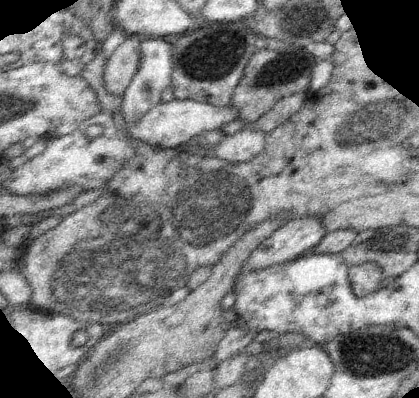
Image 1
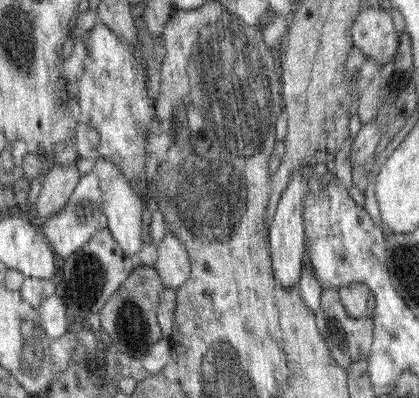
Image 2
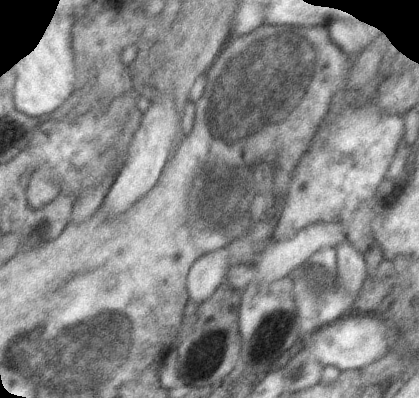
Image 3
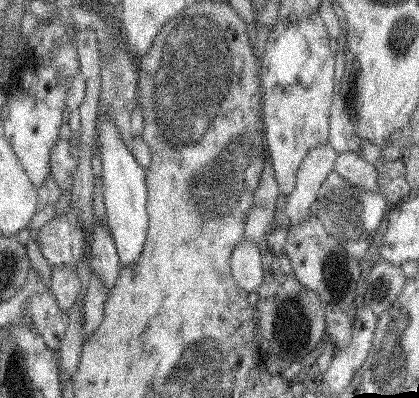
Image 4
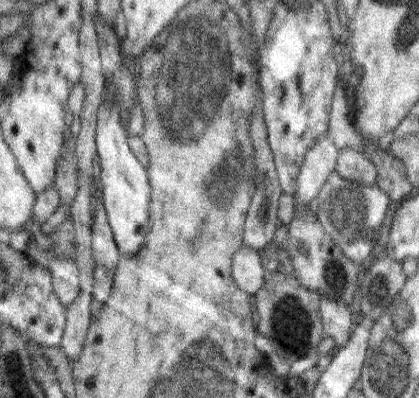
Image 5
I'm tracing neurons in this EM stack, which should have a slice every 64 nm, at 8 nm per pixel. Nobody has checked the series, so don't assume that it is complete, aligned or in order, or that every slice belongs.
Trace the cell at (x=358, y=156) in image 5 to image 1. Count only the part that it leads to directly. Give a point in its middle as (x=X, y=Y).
(x=118, y=70)

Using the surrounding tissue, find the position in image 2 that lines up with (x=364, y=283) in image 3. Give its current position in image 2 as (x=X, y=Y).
(x=38, y=187)

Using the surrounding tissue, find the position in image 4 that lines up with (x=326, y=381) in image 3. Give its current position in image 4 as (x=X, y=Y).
(x=410, y=279)

